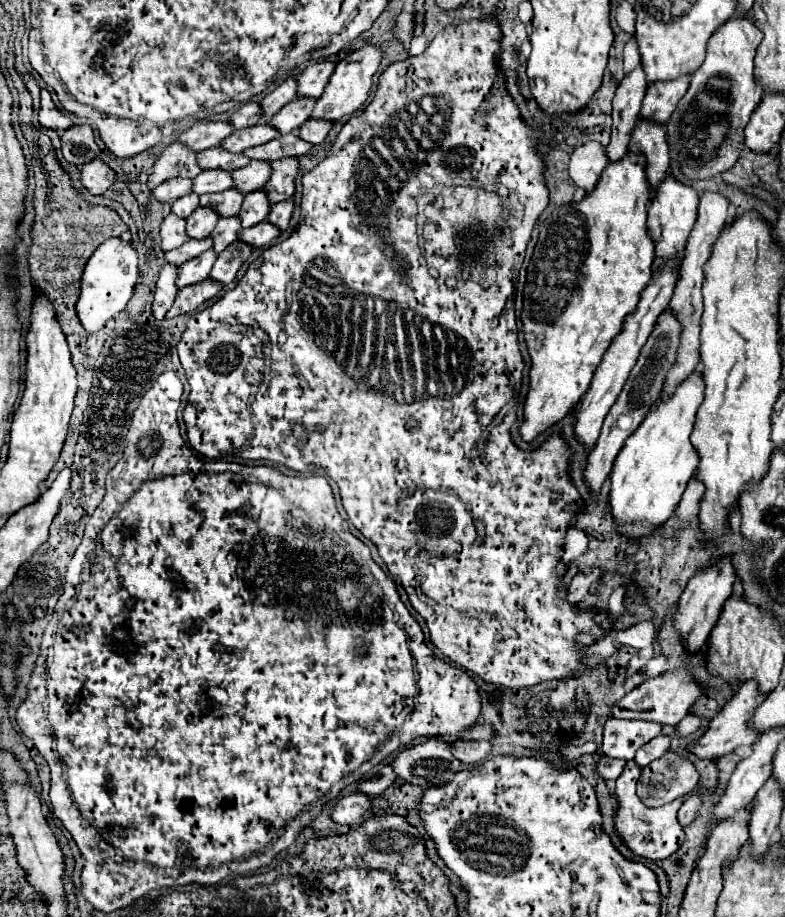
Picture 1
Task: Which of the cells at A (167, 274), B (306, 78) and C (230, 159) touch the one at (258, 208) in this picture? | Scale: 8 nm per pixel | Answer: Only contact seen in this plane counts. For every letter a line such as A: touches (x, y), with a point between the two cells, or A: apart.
A: apart
B: apart
C: apart

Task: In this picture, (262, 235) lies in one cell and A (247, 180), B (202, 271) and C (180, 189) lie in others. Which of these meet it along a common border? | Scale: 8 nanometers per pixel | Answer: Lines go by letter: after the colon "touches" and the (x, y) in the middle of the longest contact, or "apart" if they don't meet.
A: apart
B: apart
C: apart

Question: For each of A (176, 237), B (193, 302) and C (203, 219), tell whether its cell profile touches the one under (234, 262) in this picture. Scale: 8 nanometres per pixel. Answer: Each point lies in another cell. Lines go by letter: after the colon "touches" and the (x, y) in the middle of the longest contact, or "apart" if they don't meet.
A: apart
B: touches (217, 282)
C: apart

